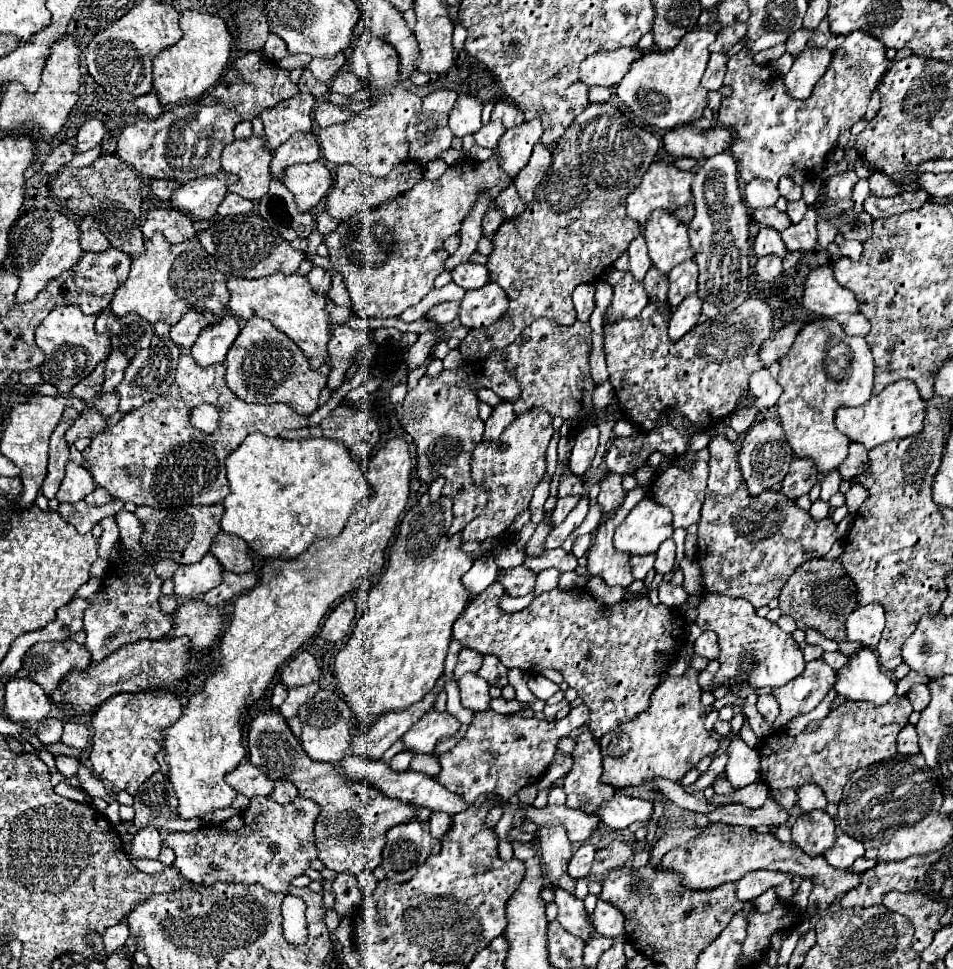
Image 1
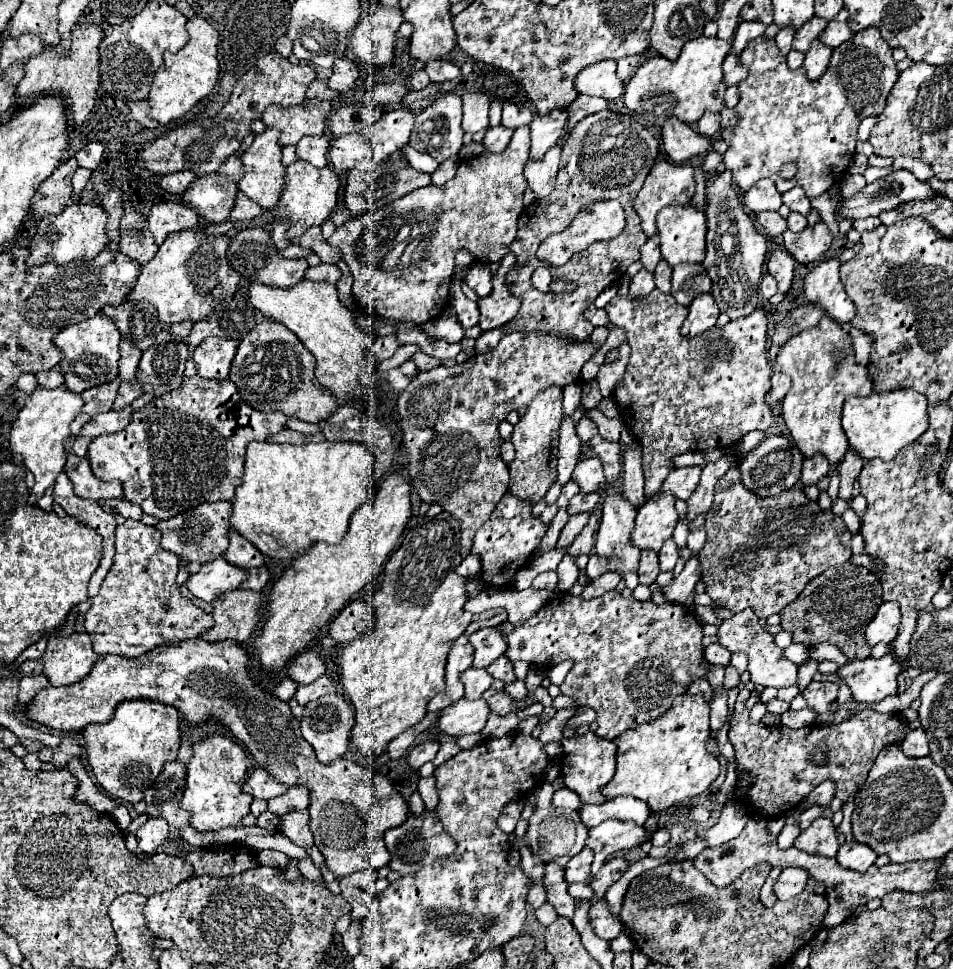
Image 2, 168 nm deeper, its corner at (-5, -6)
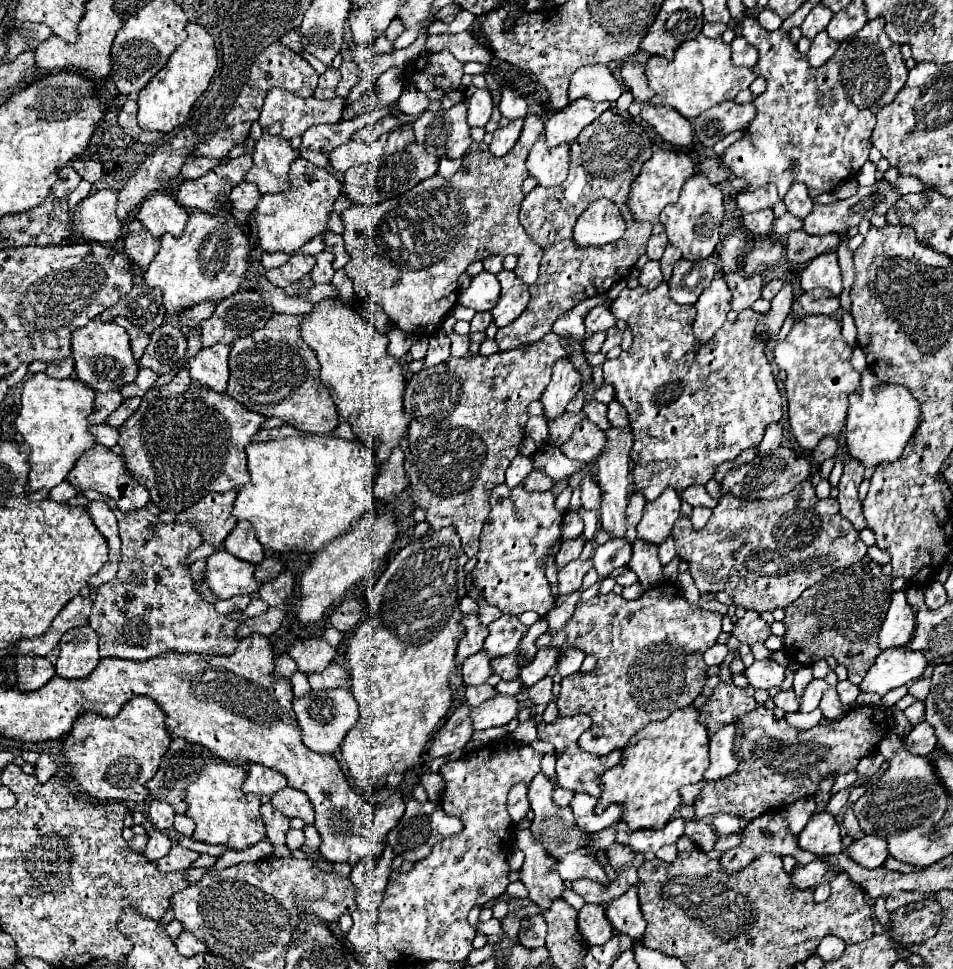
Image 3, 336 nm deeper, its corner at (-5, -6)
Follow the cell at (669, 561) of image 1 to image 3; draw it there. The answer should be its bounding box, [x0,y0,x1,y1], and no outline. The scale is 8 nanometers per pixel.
[660,536,676,566]

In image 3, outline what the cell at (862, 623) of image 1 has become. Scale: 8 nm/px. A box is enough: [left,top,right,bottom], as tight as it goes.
[878,590,914,650]

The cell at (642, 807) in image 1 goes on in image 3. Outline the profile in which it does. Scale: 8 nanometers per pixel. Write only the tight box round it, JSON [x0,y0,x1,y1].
[570,794,622,834]

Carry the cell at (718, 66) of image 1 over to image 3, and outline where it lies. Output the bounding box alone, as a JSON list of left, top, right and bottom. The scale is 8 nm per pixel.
[730,36,758,68]

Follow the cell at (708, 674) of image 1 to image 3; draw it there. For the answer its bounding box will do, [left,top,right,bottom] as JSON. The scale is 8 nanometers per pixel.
[704,726,738,780]

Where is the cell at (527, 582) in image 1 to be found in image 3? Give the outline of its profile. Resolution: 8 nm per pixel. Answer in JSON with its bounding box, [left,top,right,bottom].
[558,560,592,594]

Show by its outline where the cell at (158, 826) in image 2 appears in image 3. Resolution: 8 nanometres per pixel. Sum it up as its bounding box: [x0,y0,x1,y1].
[148,800,174,830]

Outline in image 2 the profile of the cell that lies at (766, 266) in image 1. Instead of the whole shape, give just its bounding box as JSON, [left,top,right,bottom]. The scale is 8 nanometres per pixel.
[760,274,776,300]

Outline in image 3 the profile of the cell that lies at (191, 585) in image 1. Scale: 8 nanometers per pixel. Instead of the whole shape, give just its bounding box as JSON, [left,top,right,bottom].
[204,550,258,600]

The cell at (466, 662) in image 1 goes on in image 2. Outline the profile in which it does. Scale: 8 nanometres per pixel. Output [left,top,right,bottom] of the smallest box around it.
[470,628,508,668]

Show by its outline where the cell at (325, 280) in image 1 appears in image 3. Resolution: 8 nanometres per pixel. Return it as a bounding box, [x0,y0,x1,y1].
[310,250,334,284]

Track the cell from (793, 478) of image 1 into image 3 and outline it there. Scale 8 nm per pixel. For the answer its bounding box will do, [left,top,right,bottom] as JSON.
[812,438,838,466]

